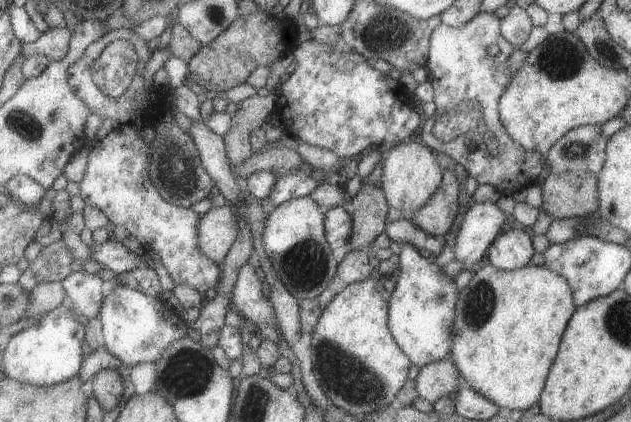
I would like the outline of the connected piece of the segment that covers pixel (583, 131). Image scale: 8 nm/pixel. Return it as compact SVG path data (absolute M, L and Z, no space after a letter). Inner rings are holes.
M600 124L581 125L568 130L545 153L551 173L563 171L590 172L601 170L607 138L601 136Z

